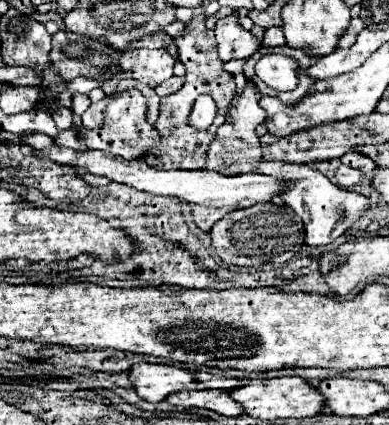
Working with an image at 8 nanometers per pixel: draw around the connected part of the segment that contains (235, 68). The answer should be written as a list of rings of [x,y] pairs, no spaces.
[[[229,61],[226,62],[226,71],[230,71],[232,75],[234,75],[234,79],[236,79],[236,87],[238,87],[238,93],[242,93],[242,87],[246,85],[246,77],[244,77],[244,63],[246,61]]]

